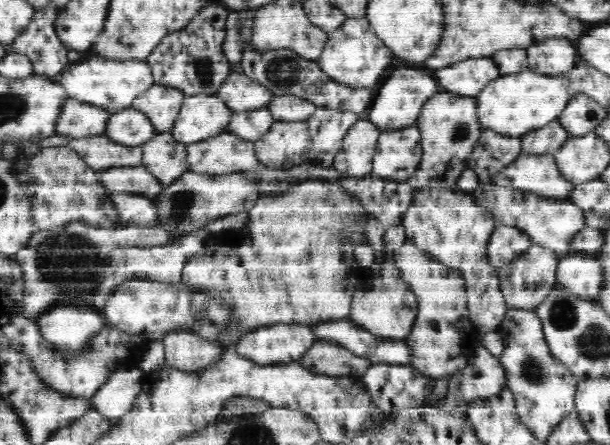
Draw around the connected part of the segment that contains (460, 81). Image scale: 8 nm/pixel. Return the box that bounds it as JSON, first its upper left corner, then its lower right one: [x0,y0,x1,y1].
[436,57,500,97]

